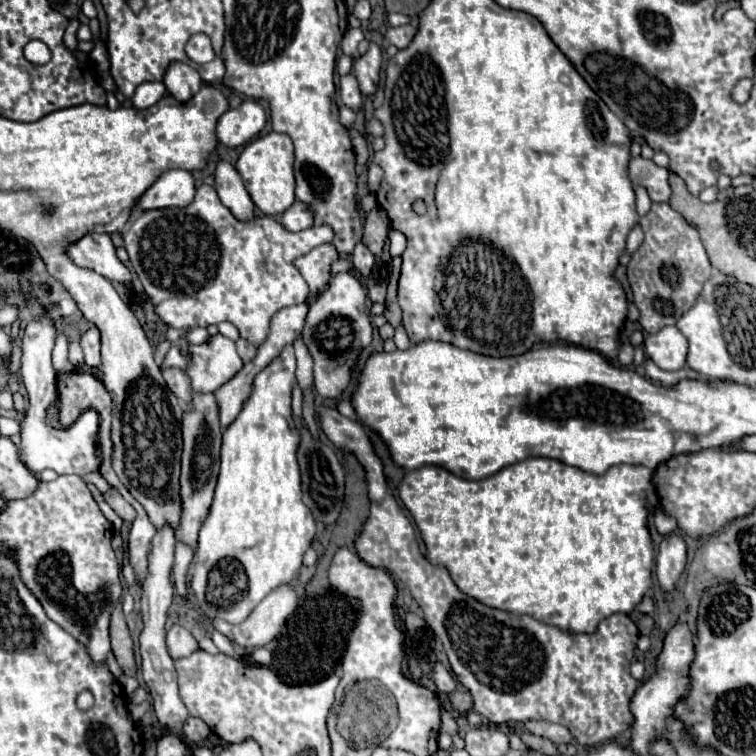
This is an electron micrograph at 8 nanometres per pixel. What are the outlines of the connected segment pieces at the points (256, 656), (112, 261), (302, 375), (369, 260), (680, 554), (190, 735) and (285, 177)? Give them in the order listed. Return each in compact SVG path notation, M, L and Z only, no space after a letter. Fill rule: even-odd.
M257 647L257 649L253 649L251 651L251 659L253 661L257 661L259 665L271 665L271 651L269 649L265 649L265 647Z
M91 233L83 237L79 243L71 245L69 257L79 267L93 269L109 281L117 281L117 283L123 283L125 287L131 287L133 275L119 261L115 253L115 245L107 233Z
M295 341L295 355L297 355L297 383L303 391L313 389L313 365L311 365L311 355L307 349L303 349L303 341Z
M357 245L355 251L353 251L353 269L361 275L361 277L369 277L371 269L375 265L375 257L373 253L365 247L365 245Z
M671 533L671 535L663 537L655 561L657 561L655 573L657 573L657 581L659 581L661 589L671 591L687 563L685 539L679 533Z
M189 717L189 719L185 721L183 733L185 733L185 737L187 737L189 741L201 741L201 739L205 739L205 737L211 733L211 729L207 727L207 723L205 723L203 719L199 719L199 717Z
M267 133L245 145L237 161L237 171L243 177L245 189L261 213L283 213L295 201L293 177L293 141L285 133Z

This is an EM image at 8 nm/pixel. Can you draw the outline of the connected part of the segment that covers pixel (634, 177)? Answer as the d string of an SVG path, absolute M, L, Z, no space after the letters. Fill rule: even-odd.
M635 157L629 163L629 177L635 185L643 185L649 191L651 201L669 201L671 199L671 187L669 187L669 169L657 167L649 159Z

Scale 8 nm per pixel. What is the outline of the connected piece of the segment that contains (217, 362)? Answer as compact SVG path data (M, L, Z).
M221 333L213 335L203 345L189 345L187 351L193 355L187 375L191 377L195 393L213 393L243 367L235 343Z

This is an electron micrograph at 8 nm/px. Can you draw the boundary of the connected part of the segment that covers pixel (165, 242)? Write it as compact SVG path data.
M201 185L201 187L197 189L197 195L195 195L193 203L187 205L187 207L183 207L183 209L179 209L179 207L169 207L169 209L149 209L149 211L137 213L137 215L133 217L133 221L131 221L131 225L129 225L129 231L125 231L125 235L123 235L123 239L125 239L125 249L127 249L127 253L129 253L129 261L131 261L133 269L135 269L135 273L137 273L139 281L143 283L145 293L151 297L151 303L153 303L153 307L155 307L155 313L159 315L159 319L161 319L165 325L169 325L169 327L179 327L179 329L189 329L189 327L199 327L199 325L201 325L201 327L209 327L209 325L217 325L217 323L221 323L221 321L229 321L229 323L233 323L233 325L239 329L239 333L245 333L245 339L251 341L253 345L259 345L259 341L263 341L263 337L267 337L267 325L269 325L269 319L271 319L273 313L277 313L277 311L283 309L283 307L303 303L303 301L307 299L307 295L309 295L309 285L307 285L307 281L301 277L301 273L295 269L293 259L299 257L299 255L309 253L309 251L311 251L313 247L317 247L317 245L323 245L323 243L331 241L331 237L333 237L333 233L331 233L331 227L327 227L327 225L309 227L309 229L305 229L305 231L291 233L291 231L283 229L283 227L279 225L279 221L275 221L275 219L269 217L269 215L257 215L257 217L253 217L251 221L239 221L239 219L221 203L217 191L215 191L211 185Z

